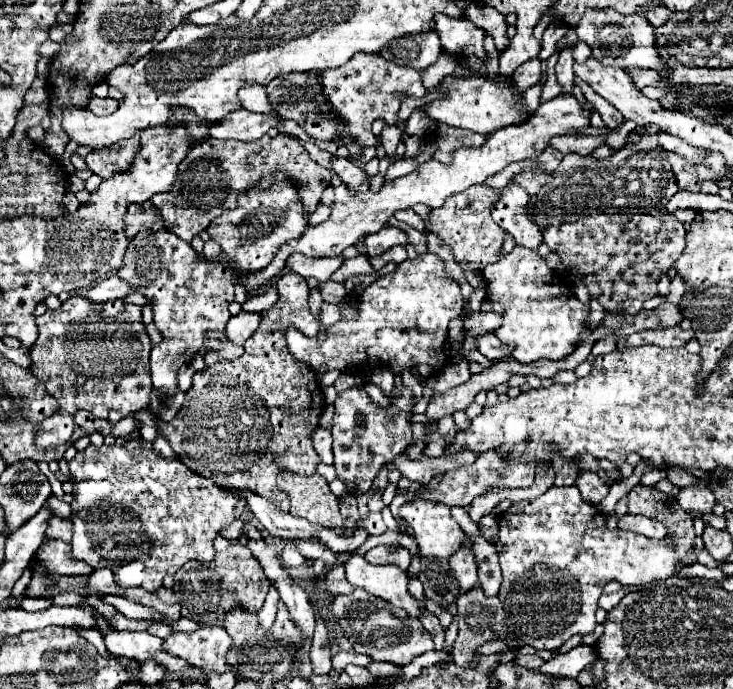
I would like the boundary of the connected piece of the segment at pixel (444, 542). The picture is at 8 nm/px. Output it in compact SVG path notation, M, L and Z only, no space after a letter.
M417 499L401 507L401 515L415 531L421 555L451 557L463 547L465 533L453 519L451 509L441 503Z

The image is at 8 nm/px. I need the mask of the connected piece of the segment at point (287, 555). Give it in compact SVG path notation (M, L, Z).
M289 545L283 553L281 553L281 559L283 559L283 565L287 567L287 569L291 569L291 567L297 567L297 565L303 565L305 563L305 557L299 553L299 549L297 547L293 547L293 545Z

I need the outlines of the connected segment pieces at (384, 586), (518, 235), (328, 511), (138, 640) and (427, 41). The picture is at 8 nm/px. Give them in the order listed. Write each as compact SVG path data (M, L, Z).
M351 555L345 561L345 577L353 587L381 597L395 607L405 609L411 617L421 615L421 605L407 591L407 573L397 565L371 565L361 555Z
M507 185L491 215L501 229L513 235L517 245L535 251L543 243L543 235L535 221L527 219L527 203L529 195L519 185Z
M285 473L283 491L291 497L291 515L303 517L323 527L341 527L343 519L339 513L339 499L331 493L329 483L321 475L301 477Z
M111 631L107 635L103 635L107 651L113 657L129 657L129 659L137 659L137 661L161 661L161 665L165 665L169 669L169 673L179 673L179 671L187 671L191 669L191 665L185 665L185 661L181 661L179 657L173 657L165 651L161 651L161 639L153 637L151 633L143 631L143 633L135 633L135 631Z
M435 31L413 35L413 37L397 37L383 45L379 55L397 65L411 67L415 71L423 71L433 65L441 53L441 43Z

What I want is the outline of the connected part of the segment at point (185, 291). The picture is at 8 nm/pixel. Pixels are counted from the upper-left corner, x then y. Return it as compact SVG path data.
M139 233L125 253L125 265L117 271L121 279L147 295L153 303L155 325L163 333L163 341L151 349L151 381L153 389L161 393L161 399L173 399L177 395L177 371L203 347L205 333L209 329L223 333L231 317L229 303L233 301L233 275L223 265L205 265L197 261L197 253L189 243L175 233Z

